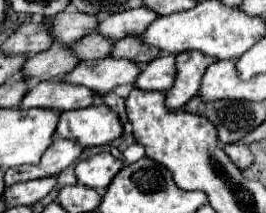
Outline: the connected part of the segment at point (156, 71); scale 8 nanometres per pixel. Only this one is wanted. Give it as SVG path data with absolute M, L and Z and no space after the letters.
M160 56L156 60L152 60L150 64L146 64L142 68L140 78L136 80L136 86L142 90L170 90L172 84L176 80L176 64L174 64L174 56Z

